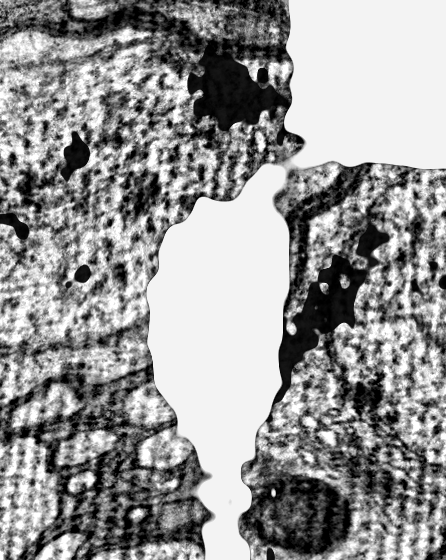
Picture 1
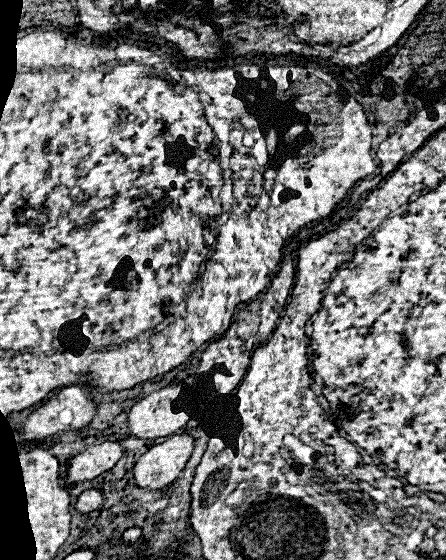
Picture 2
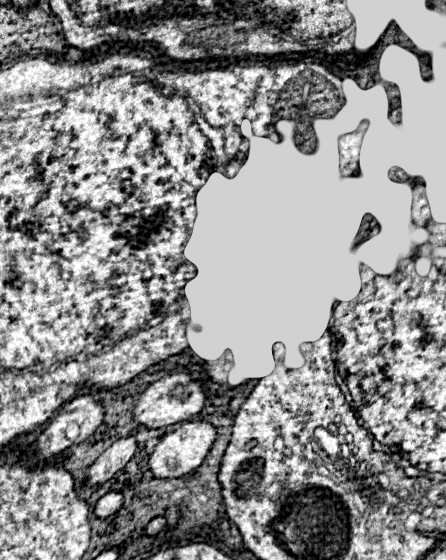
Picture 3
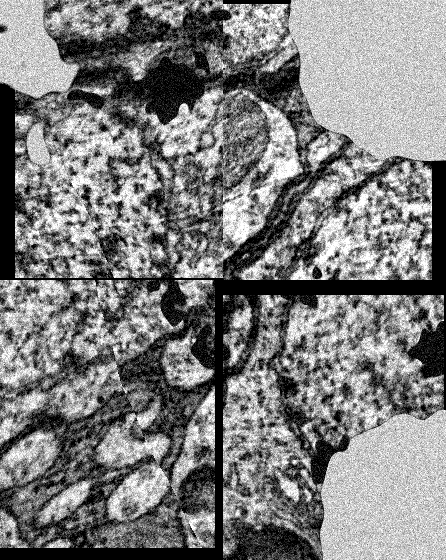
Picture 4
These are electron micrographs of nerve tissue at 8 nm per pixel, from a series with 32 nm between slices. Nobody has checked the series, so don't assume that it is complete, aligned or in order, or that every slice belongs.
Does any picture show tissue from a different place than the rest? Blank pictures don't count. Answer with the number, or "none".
none

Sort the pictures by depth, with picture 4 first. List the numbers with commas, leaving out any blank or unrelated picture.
4, 3, 2, 1

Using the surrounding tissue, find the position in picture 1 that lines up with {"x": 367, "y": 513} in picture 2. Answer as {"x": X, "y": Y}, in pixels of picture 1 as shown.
{"x": 388, "y": 493}

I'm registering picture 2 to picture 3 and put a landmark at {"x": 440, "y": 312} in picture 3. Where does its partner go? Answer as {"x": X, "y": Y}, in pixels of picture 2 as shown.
{"x": 421, "y": 331}

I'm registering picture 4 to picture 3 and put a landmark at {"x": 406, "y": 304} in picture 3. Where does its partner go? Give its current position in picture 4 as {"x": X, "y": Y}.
{"x": 350, "y": 349}

